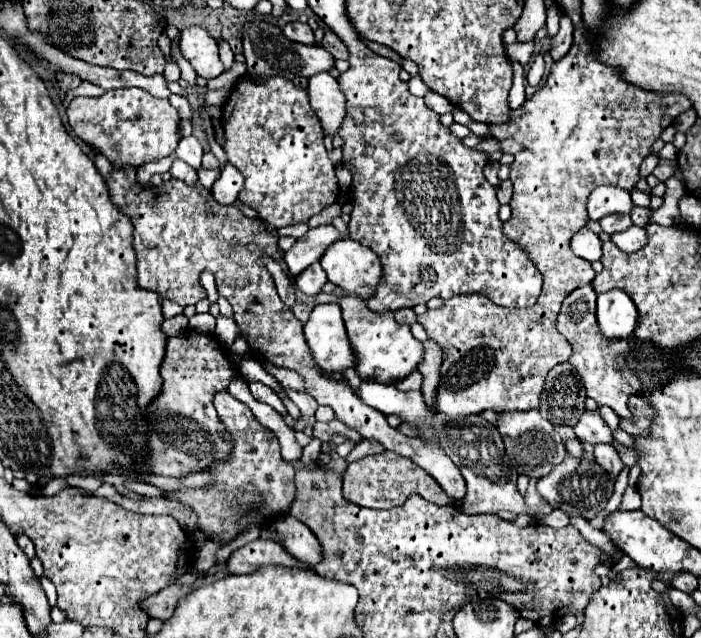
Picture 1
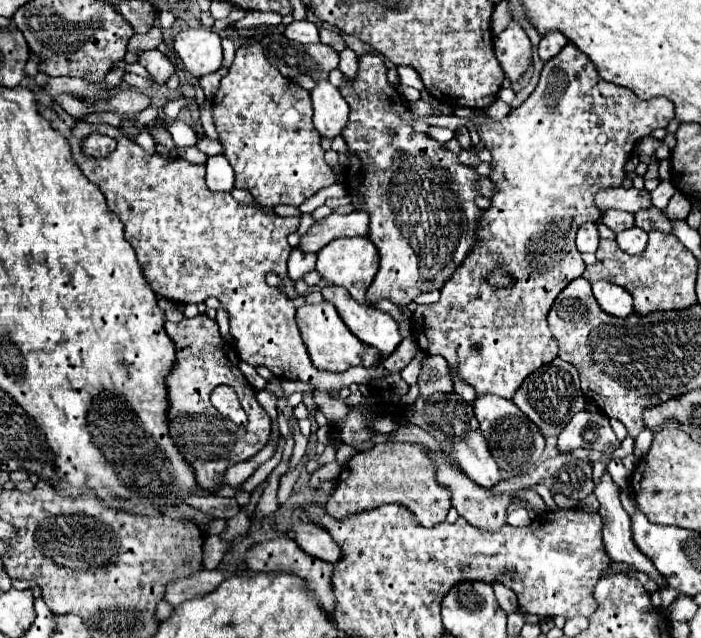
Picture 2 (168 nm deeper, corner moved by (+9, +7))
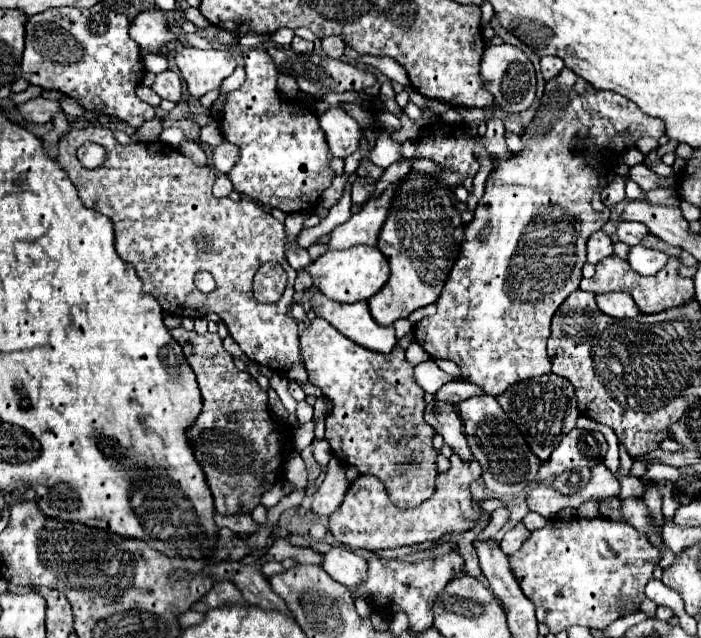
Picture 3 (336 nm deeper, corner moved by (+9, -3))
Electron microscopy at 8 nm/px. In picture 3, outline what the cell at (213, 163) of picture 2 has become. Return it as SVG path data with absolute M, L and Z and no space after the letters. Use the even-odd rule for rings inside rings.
M219 176L217 180L215 180L215 184L213 184L213 196L229 196L233 192L233 184L231 184L231 180L227 178L227 176Z

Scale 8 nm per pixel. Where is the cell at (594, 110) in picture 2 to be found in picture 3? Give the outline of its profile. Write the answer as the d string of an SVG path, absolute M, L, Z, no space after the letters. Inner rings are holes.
M563 68L559 72L559 76L551 78L545 86L545 92L543 92L543 98L541 98L541 104L535 112L535 118L529 122L529 126L525 128L525 132L521 134L521 142L523 142L523 150L521 152L515 152L511 154L511 158L507 160L497 160L493 172L489 174L487 182L485 182L485 194L481 198L481 202L477 204L477 210L475 210L475 218L465 226L465 242L461 246L461 256L457 258L445 286L443 286L443 292L441 296L437 298L437 314L435 316L429 316L429 318L423 318L421 322L415 324L413 328L413 336L415 340L421 344L421 348L431 356L431 358L447 358L451 362L455 362L459 368L461 368L461 376L463 380L467 382L473 382L477 384L479 388L483 388L485 394L489 396L499 396L503 394L511 384L517 384L517 382L523 382L523 380L529 380L529 378L535 378L535 376L543 376L543 374L549 374L551 372L551 360L547 356L547 338L549 338L549 328L551 328L551 318L555 314L555 310L561 306L561 302L579 288L579 282L581 282L581 268L583 264L587 262L585 258L585 244L587 244L587 238L601 230L603 224L609 220L609 208L603 208L601 212L597 212L593 206L591 206L591 198L593 194L599 190L599 178L601 178L601 168L603 164L609 164L609 158L613 160L614 156L621 156L619 152L609 149L609 142L617 136L623 136L627 134L627 146L625 148L631 148L635 146L635 142L639 138L645 138L645 136L651 136L655 140L663 138L665 136L665 124L657 118L651 118L647 114L643 114L631 100L627 100L625 96L621 94L615 94L615 92L603 92L603 90L595 90L587 80L583 80L581 76L577 76L575 72L571 72L569 68ZM571 142L581 142L581 146L585 146L583 150L571 150Z

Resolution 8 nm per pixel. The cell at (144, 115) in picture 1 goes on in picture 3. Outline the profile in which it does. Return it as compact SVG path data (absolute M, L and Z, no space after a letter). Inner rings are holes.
M33 98L25 104L17 106L19 112L27 122L51 122L55 114L63 112L59 100L47 100L47 98Z

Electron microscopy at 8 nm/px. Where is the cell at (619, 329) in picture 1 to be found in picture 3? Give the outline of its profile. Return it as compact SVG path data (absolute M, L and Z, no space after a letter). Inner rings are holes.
M611 292L611 294L601 294L597 296L597 306L601 308L603 314L611 318L633 318L639 314L639 308L631 300L627 292Z

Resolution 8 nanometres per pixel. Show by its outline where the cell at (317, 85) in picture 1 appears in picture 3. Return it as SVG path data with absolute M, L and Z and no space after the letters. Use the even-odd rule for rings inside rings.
M331 106L319 114L319 126L327 136L327 144L333 156L347 158L359 148L361 126L339 106Z

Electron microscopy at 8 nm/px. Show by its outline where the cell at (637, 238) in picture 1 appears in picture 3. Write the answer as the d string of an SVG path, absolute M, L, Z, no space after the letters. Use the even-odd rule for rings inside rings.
M641 244L637 246L631 246L629 248L629 264L635 272L643 274L643 276L651 276L651 274L657 274L665 262L667 262L667 254L659 252L659 250L651 250L651 248L643 248Z

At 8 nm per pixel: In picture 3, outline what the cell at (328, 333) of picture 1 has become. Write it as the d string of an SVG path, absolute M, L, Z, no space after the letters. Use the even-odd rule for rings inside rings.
M313 318L309 326L305 326L301 332L301 356L305 370L309 374L309 382L319 386L323 394L333 402L333 412L325 420L327 424L325 440L331 444L333 454L341 462L355 466L361 474L375 474L377 478L381 478L387 486L391 502L397 504L399 508L417 506L427 498L431 498L437 476L437 466L435 466L437 452L433 450L431 444L435 432L423 420L425 392L413 380L413 366L405 360L405 350L395 346L389 354L371 352L345 338L337 328L333 328L323 318Z

